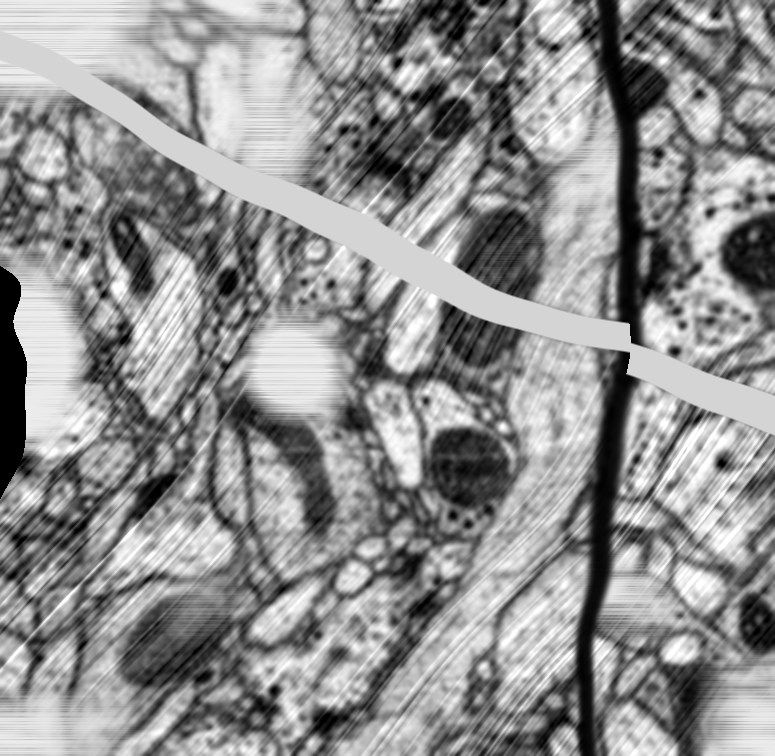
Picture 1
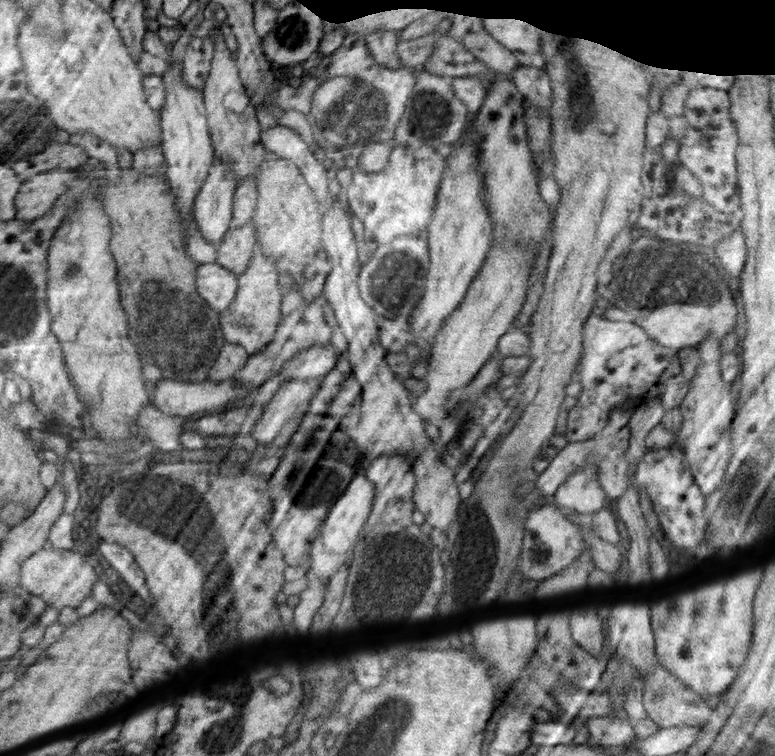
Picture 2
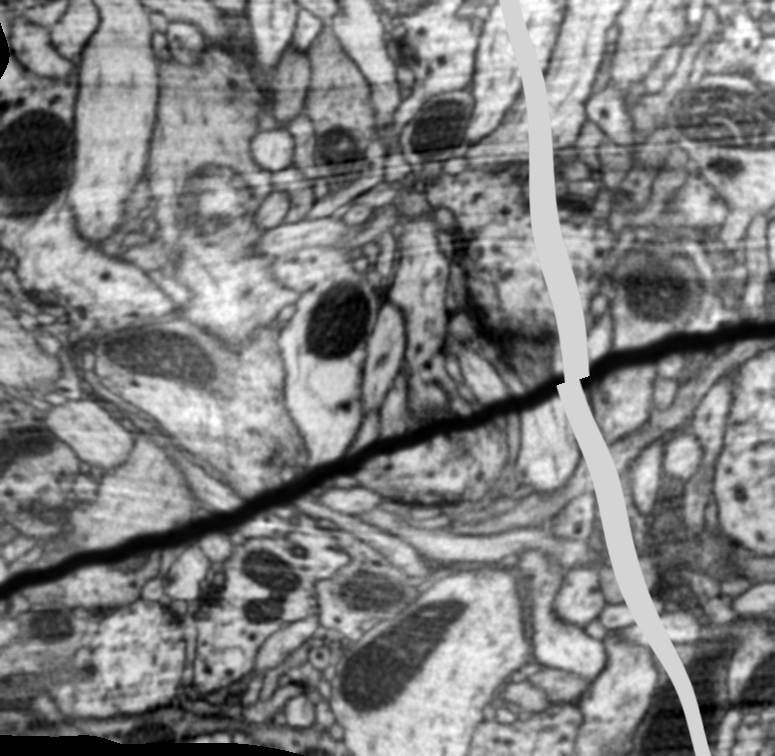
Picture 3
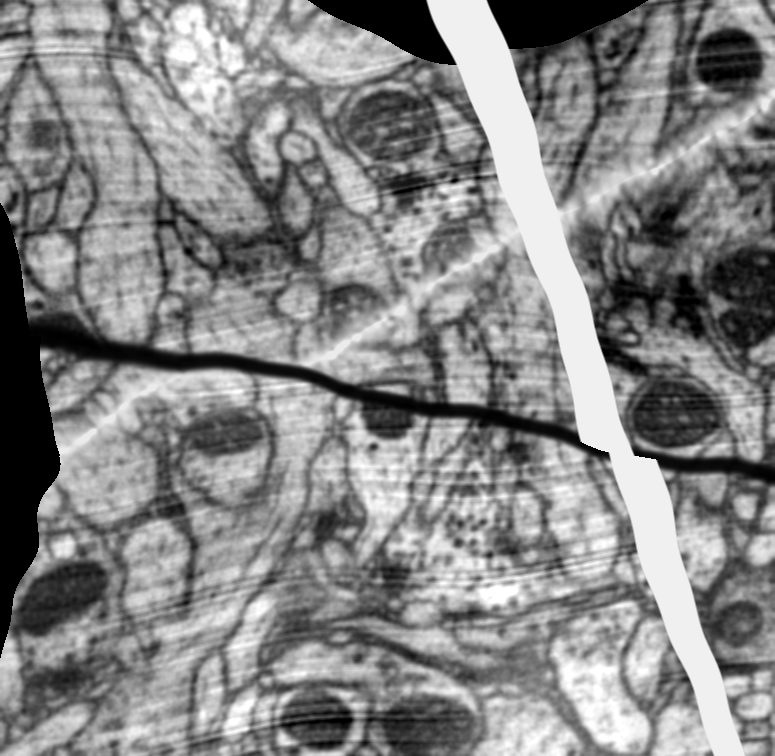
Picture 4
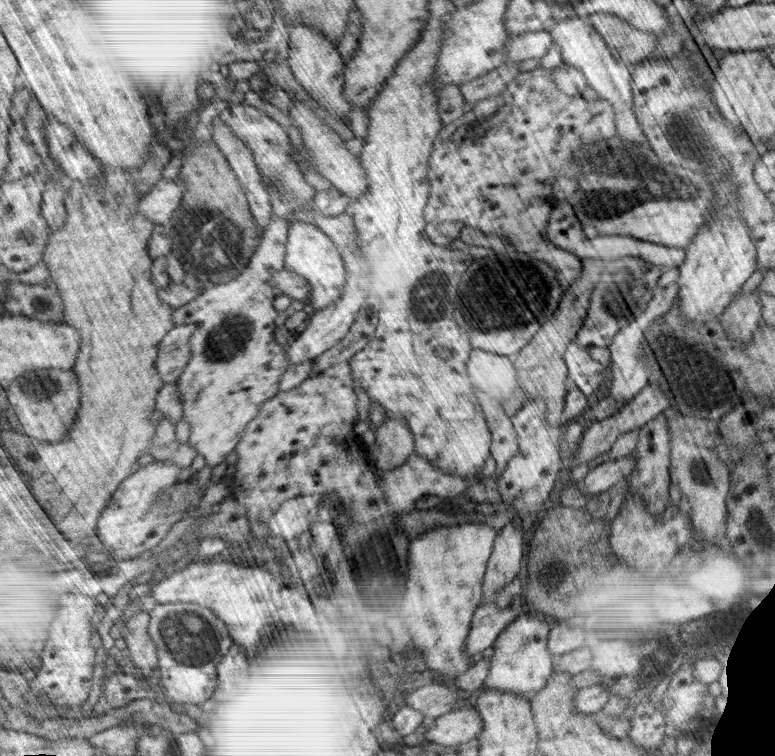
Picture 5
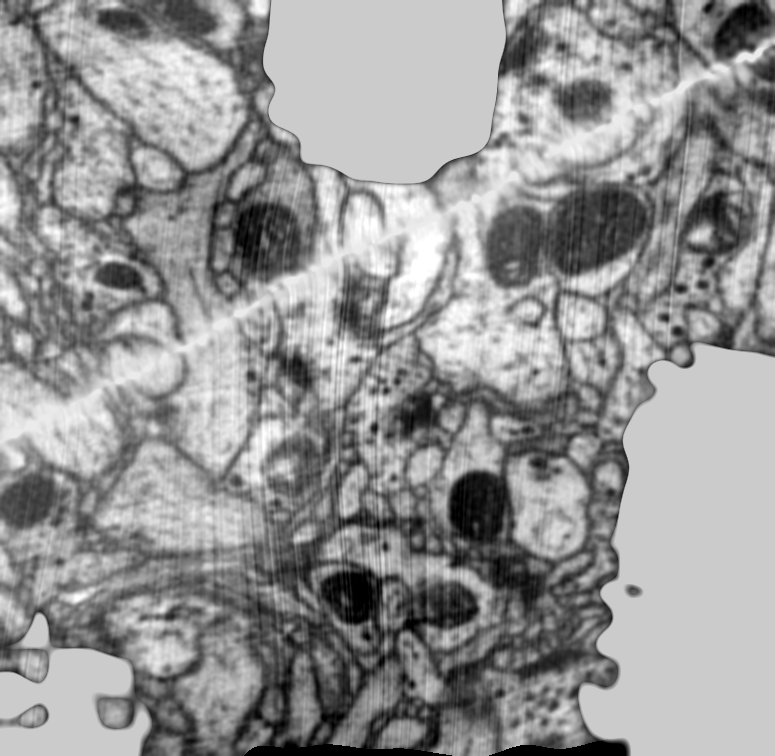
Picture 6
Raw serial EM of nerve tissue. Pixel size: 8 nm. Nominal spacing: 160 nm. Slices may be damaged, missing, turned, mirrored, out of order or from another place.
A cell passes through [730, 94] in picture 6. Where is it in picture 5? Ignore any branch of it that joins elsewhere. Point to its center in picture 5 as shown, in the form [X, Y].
[583, 48]

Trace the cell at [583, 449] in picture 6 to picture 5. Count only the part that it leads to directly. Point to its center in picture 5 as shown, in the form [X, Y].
[505, 440]

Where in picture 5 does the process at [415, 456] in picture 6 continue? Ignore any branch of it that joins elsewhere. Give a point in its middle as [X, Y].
[296, 516]

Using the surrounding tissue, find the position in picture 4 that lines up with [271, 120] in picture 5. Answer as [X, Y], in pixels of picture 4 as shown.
[420, 211]

